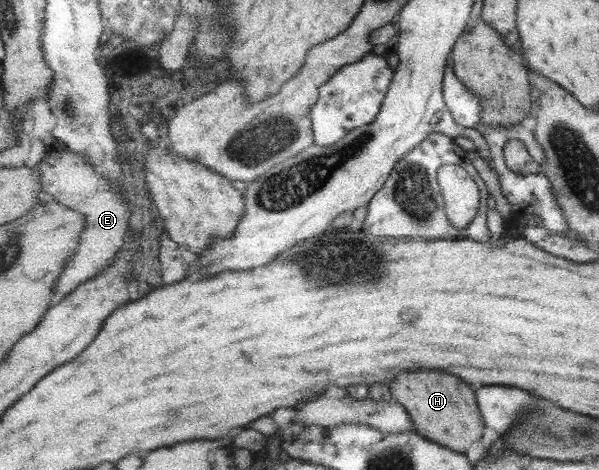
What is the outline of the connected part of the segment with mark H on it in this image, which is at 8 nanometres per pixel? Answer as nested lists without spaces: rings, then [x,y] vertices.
[[[421,371],[421,373],[401,373],[391,385],[394,401],[401,402],[415,422],[420,436],[435,443],[452,448],[453,451],[469,451],[469,447],[483,439],[485,431],[480,404],[475,399],[475,391],[455,375]]]

